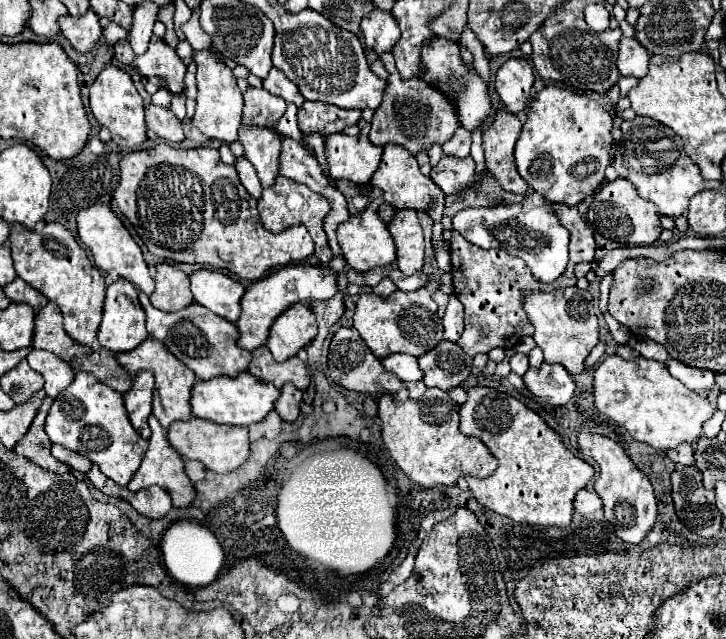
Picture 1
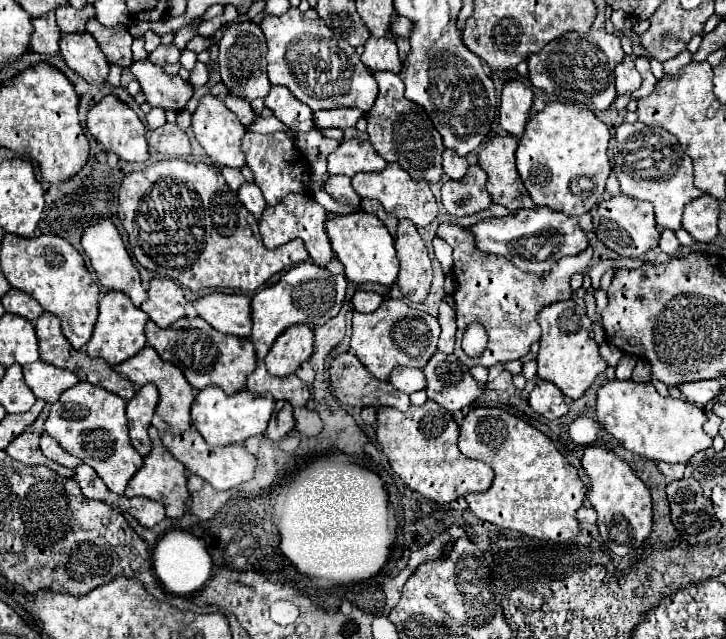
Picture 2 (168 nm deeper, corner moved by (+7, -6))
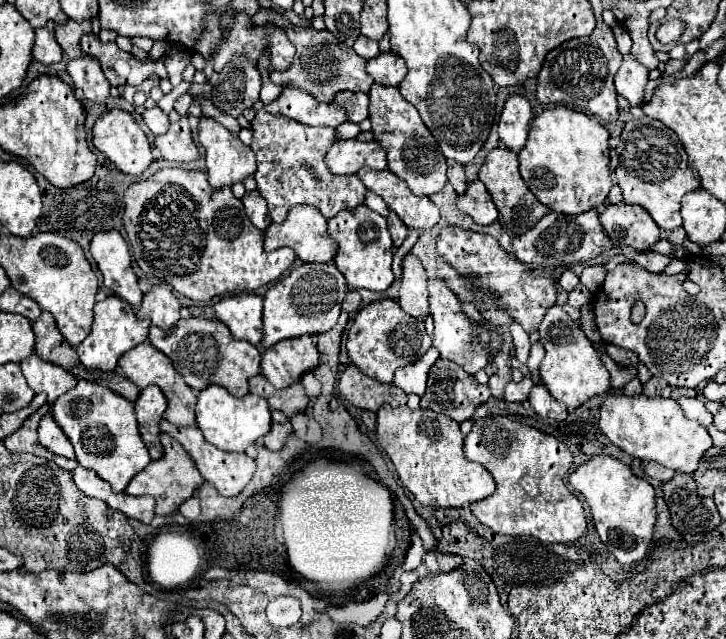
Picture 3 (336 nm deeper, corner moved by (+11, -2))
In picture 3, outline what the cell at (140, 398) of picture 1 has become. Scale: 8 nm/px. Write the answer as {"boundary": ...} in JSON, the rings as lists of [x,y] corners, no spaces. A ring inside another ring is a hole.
{"boundary":[[[157,386],[143,388],[135,402],[135,416],[139,422],[141,438],[153,460],[161,458],[161,454],[163,454],[163,446],[159,442],[159,432],[161,432],[159,420],[161,420],[165,408],[167,408],[167,400]]]}

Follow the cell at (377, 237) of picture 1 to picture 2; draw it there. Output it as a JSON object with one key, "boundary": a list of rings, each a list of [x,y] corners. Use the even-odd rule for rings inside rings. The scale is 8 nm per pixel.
{"boundary":[[[355,212],[349,216],[335,216],[327,220],[327,234],[331,240],[331,246],[335,250],[335,256],[345,266],[345,276],[351,282],[365,284],[365,282],[377,282],[377,284],[393,284],[397,280],[399,272],[399,260],[395,256],[393,238],[387,232],[385,224],[369,212]]]}

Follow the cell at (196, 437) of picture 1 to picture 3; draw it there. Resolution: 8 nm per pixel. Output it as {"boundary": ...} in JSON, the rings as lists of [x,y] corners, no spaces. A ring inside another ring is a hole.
{"boundary":[[[161,420],[161,430],[167,432],[171,438],[175,438],[183,448],[185,452],[193,458],[197,470],[201,472],[201,476],[205,478],[205,482],[209,482],[221,496],[235,496],[239,494],[247,482],[253,478],[255,470],[257,470],[257,464],[253,458],[249,458],[245,452],[221,452],[219,448],[211,446],[209,442],[205,442],[201,430],[197,426],[175,426],[175,424],[169,424],[167,420]]]}

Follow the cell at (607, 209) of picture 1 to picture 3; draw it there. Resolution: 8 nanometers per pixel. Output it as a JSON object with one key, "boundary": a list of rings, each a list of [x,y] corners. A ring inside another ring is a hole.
{"boundary":[[[607,204],[599,214],[601,226],[615,246],[631,246],[635,250],[649,250],[661,236],[653,218],[645,208],[629,204]]]}

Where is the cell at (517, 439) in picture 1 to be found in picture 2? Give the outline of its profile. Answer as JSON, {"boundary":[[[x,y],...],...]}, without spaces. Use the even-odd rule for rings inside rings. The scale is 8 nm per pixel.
{"boundary":[[[475,408],[475,410],[469,410],[469,414],[465,416],[465,422],[461,426],[459,450],[467,458],[475,458],[475,460],[481,460],[481,462],[489,464],[495,472],[493,486],[487,492],[465,496],[465,500],[469,504],[469,510],[479,520],[495,524],[499,528],[517,530],[517,532],[525,530],[527,536],[545,538],[546,541],[558,543],[568,543],[571,538],[575,538],[579,534],[581,528],[579,528],[579,520],[577,520],[577,510],[585,502],[587,486],[579,480],[577,468],[567,462],[567,458],[555,448],[555,444],[545,434],[541,434],[539,430],[535,430],[533,426],[523,422],[521,418],[515,418],[515,416],[507,414],[505,410]]]}

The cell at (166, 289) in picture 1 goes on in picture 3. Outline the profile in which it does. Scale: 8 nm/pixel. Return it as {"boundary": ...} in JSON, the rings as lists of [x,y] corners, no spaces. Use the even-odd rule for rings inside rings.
{"boundary":[[[155,284],[145,296],[137,310],[139,318],[149,318],[161,330],[169,330],[181,318],[181,302],[169,286]]]}

